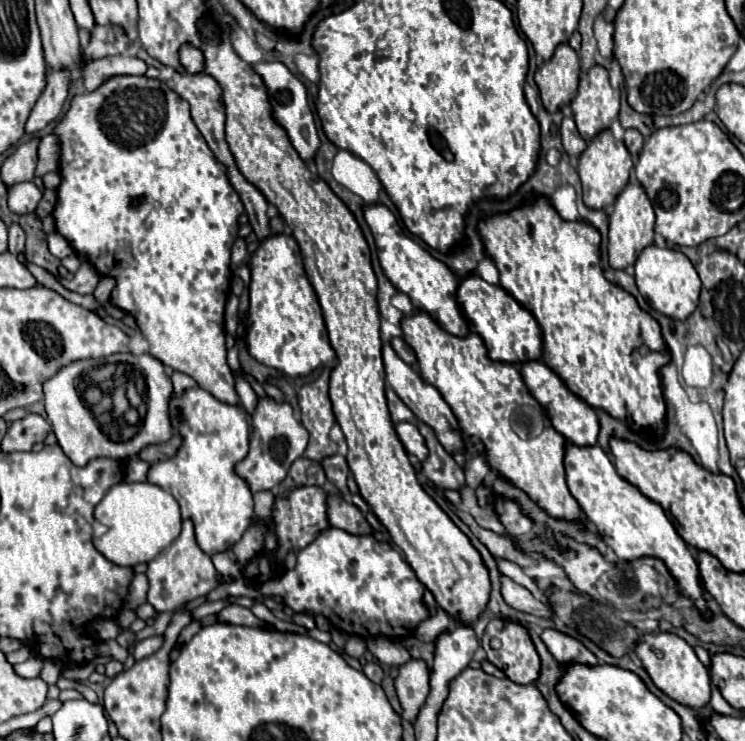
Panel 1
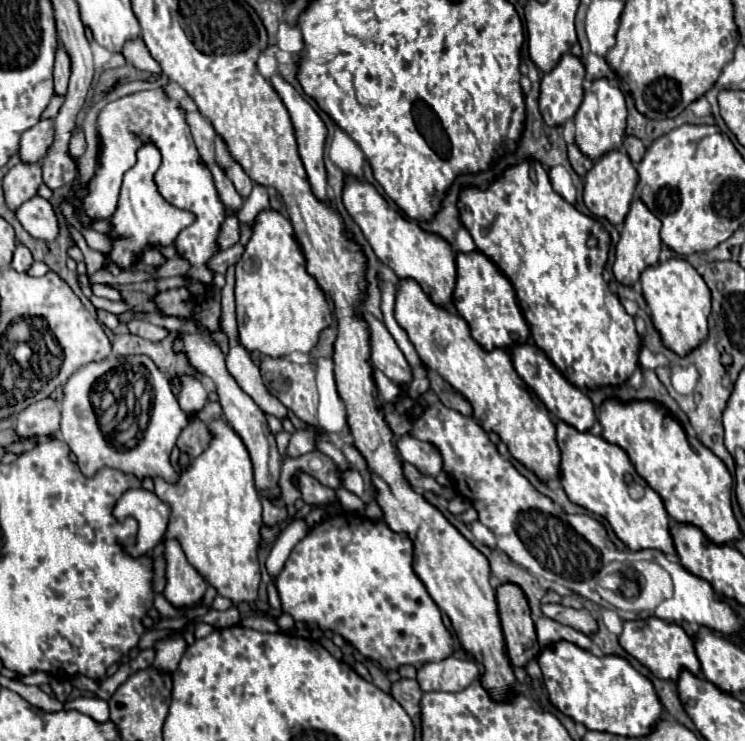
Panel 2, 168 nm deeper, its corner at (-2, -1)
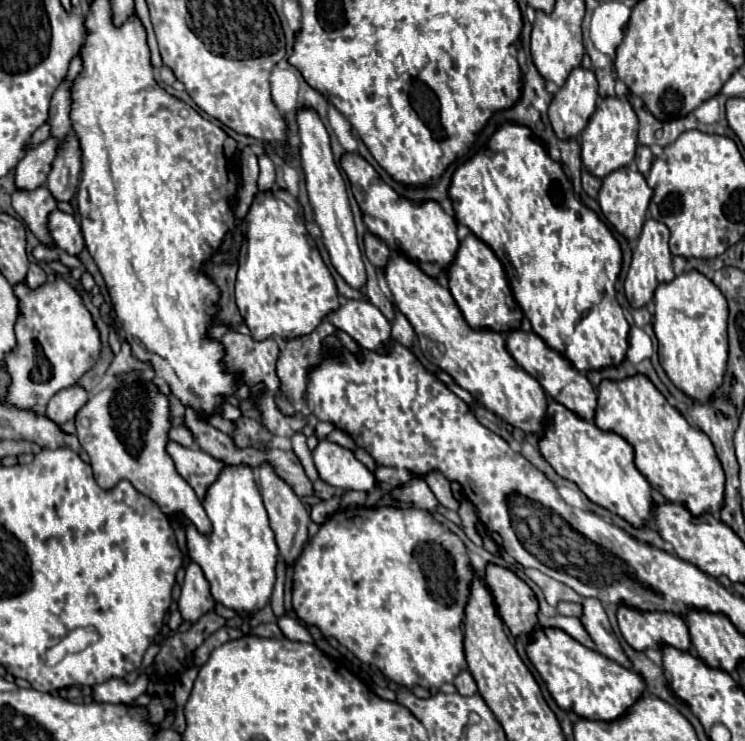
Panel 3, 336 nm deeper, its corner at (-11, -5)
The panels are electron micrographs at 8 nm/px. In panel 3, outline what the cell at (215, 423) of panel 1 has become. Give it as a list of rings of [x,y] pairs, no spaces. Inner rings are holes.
[[[227,465],[209,487],[203,507],[211,519],[213,533],[211,537],[201,535],[191,523],[185,523],[189,557],[203,569],[217,603],[239,613],[254,614],[271,599],[279,551],[253,469],[247,465]]]

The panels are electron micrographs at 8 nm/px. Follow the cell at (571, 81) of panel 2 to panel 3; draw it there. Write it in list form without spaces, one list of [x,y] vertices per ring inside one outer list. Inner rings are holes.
[[[583,67],[573,69],[549,107],[549,121],[559,139],[577,137],[585,129],[595,111],[597,95],[595,73]]]

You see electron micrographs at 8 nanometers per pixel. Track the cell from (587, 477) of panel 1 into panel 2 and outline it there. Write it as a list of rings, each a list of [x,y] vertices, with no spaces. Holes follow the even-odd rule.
[[[562,421],[556,423],[556,435],[560,435],[560,439],[556,439],[556,441],[558,441],[560,453],[562,453],[560,483],[562,483],[568,499],[572,503],[588,509],[590,513],[604,517],[610,523],[616,537],[630,551],[658,549],[666,555],[676,557],[674,539],[670,535],[670,521],[668,521],[668,513],[662,505],[662,499],[636,473],[628,455],[618,445],[612,445],[612,443],[604,441],[602,437],[594,437],[592,433],[580,433]],[[634,483],[638,483],[646,489],[642,499],[630,497],[628,487],[632,487]]]

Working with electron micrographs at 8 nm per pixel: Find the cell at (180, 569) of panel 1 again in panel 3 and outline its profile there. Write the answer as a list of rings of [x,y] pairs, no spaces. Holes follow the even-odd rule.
[[[191,563],[185,571],[185,581],[179,597],[179,611],[185,621],[195,623],[203,613],[209,613],[215,607],[215,601],[209,591],[209,581],[205,579],[201,567]]]

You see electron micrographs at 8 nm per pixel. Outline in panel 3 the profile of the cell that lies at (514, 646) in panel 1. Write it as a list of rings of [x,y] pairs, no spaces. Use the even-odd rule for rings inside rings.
[[[487,563],[485,585],[493,595],[499,617],[509,627],[511,635],[529,635],[537,625],[537,599],[531,587],[521,581],[509,567]]]

